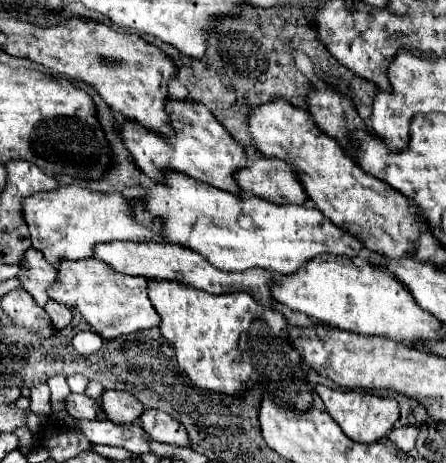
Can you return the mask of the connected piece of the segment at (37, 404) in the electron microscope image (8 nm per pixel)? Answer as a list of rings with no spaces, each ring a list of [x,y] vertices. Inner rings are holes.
[[[40,384],[40,386],[32,388],[30,390],[30,400],[32,400],[30,410],[34,414],[38,414],[42,418],[48,418],[52,414],[52,410],[50,410],[50,390],[48,390],[46,384]]]

